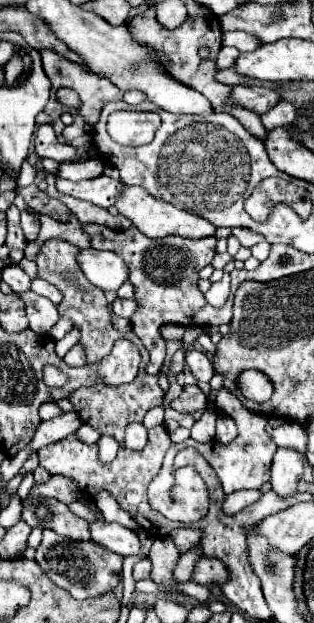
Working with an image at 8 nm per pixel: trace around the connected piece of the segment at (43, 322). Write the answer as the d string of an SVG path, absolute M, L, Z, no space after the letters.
M33 291L21 293L21 299L25 301L25 307L27 307L29 329L39 335L47 335L51 331L51 327L59 321L57 307L49 299L45 299Z

